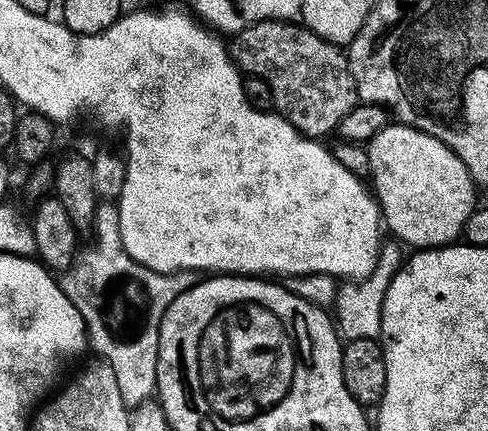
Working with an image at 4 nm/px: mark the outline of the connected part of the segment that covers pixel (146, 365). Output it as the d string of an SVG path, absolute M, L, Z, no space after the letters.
M104 200L96 207L96 220L92 246L77 253L72 265L59 275L58 281L64 287L74 308L84 321L87 341L97 350L99 357L108 363L118 380L118 392L122 392L124 405L133 408L153 397L156 389L156 365L158 364L158 344L160 343L160 322L164 319L166 308L190 285L187 273L155 274L150 268L138 264L126 252L120 231L120 211L111 201Z

